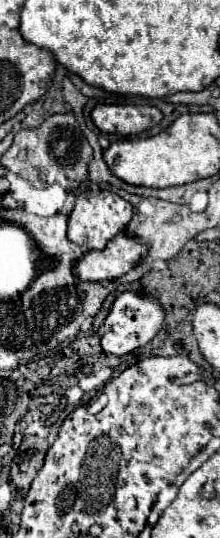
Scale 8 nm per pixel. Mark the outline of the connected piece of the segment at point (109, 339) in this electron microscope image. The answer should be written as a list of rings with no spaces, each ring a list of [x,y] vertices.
[[[123,291],[115,297],[111,311],[107,313],[101,327],[101,347],[105,353],[125,355],[137,347],[147,345],[161,329],[165,321],[165,307],[151,295],[139,291]]]

